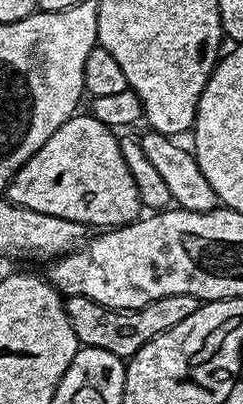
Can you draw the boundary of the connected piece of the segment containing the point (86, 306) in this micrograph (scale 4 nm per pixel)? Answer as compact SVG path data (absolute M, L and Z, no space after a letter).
M174 293L174 297L158 297L145 307L133 311L115 311L106 305L98 305L98 301L90 301L90 297L67 296L64 308L74 325L74 333L78 341L85 347L106 349L121 357L130 357L146 345L146 341L154 341L158 333L166 333L166 329L174 329L181 321L186 321L190 313L200 308L201 300L190 297L190 293Z

